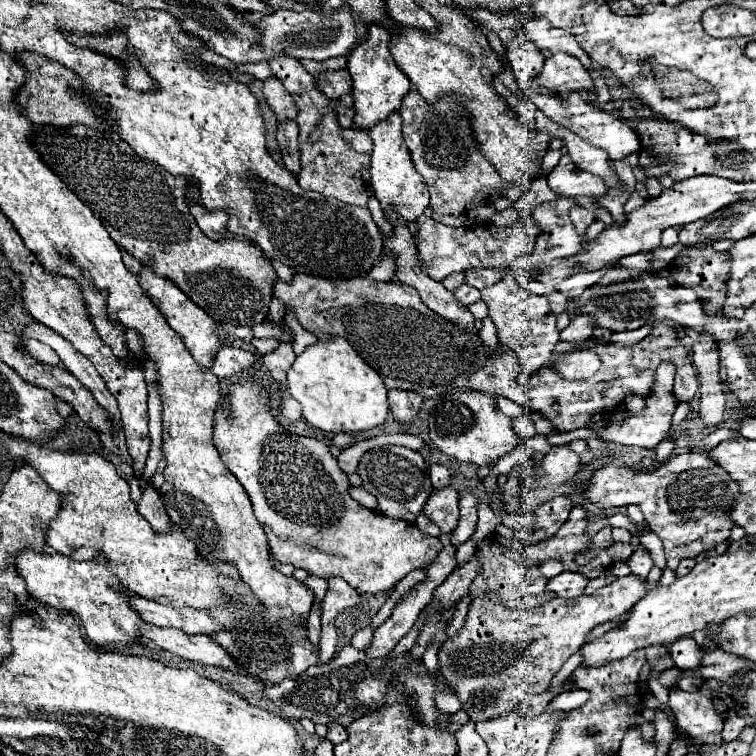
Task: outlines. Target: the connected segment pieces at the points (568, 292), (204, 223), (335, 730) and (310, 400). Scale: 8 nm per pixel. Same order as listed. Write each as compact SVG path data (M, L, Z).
M613 265L592 272L580 272L558 283L558 291L567 297L579 297L588 287L597 283Z
M192 205L192 207L190 207L190 213L192 213L192 217L196 219L198 227L204 231L206 237L210 237L210 239L214 239L214 241L222 239L222 235L226 233L224 223L226 223L226 219L228 219L228 215L226 215L224 211L212 211L212 213L210 213L210 211L206 211L202 205Z
M328 725L328 735L326 735L328 741L342 743L346 737L348 737L348 733L346 733L346 729L342 725Z
M342 337L330 341L318 341L316 345L306 347L294 361L288 371L288 393L296 397L302 405L302 417L316 429L328 433L360 433L382 425L388 417L388 399L382 377L368 365L364 359L350 347Z

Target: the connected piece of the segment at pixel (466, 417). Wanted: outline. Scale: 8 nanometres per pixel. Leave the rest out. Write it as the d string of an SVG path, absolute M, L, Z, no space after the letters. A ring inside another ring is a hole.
M456 391L436 403L428 419L428 435L436 449L440 449L442 453L480 467L498 461L520 441L516 431L512 429L510 417L506 417L498 409L496 401L490 395L478 391Z

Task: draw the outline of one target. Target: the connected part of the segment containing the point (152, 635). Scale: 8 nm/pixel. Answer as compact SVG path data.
M144 625L140 627L140 635L148 637L152 643L158 647L190 661L198 661L204 665L214 665L214 667L230 667L234 671L240 671L234 659L226 655L226 651L216 645L208 635L188 635L184 631L174 631L172 627L154 627L154 625Z

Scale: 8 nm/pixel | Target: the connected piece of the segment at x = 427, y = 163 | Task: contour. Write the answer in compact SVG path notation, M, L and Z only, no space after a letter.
M410 91L402 99L398 113L402 117L406 147L410 149L416 171L430 187L430 207L436 215L462 215L474 207L492 205L502 197L502 189L508 183L500 179L490 161L478 151L470 119L456 101L442 99L436 105L428 105L418 91Z

